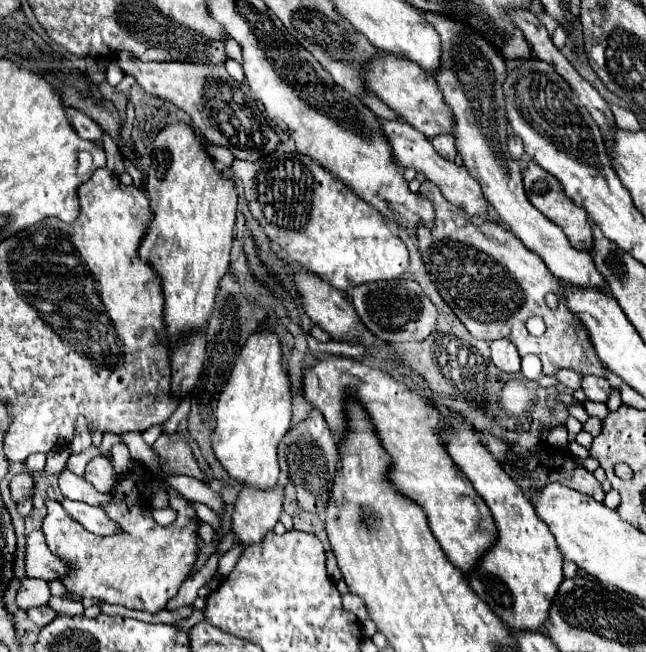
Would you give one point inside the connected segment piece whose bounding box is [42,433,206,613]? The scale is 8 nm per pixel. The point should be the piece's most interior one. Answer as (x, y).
(148, 555)

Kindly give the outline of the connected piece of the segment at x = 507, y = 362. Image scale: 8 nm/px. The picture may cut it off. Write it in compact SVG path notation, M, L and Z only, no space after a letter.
M510 339L492 341L492 361L504 373L520 371L520 355L518 355L516 345L512 345Z

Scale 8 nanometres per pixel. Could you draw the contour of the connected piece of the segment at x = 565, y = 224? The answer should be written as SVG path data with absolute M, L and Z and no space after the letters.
M530 161L524 169L524 187L526 187L526 193L528 193L528 199L530 203L542 211L548 219L552 219L552 223L556 223L570 239L570 243L576 247L576 249L582 249L582 251L592 251L594 249L594 237L592 237L592 225L590 225L590 219L588 215L584 213L582 207L578 207L566 193L564 193L564 187L562 183L550 175L548 171L540 169L534 161Z

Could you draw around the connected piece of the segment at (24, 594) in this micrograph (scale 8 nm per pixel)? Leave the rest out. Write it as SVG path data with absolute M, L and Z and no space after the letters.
M24 579L22 581L22 591L18 593L18 605L22 609L30 609L30 607L42 607L48 605L52 593L50 593L50 585L44 579Z

